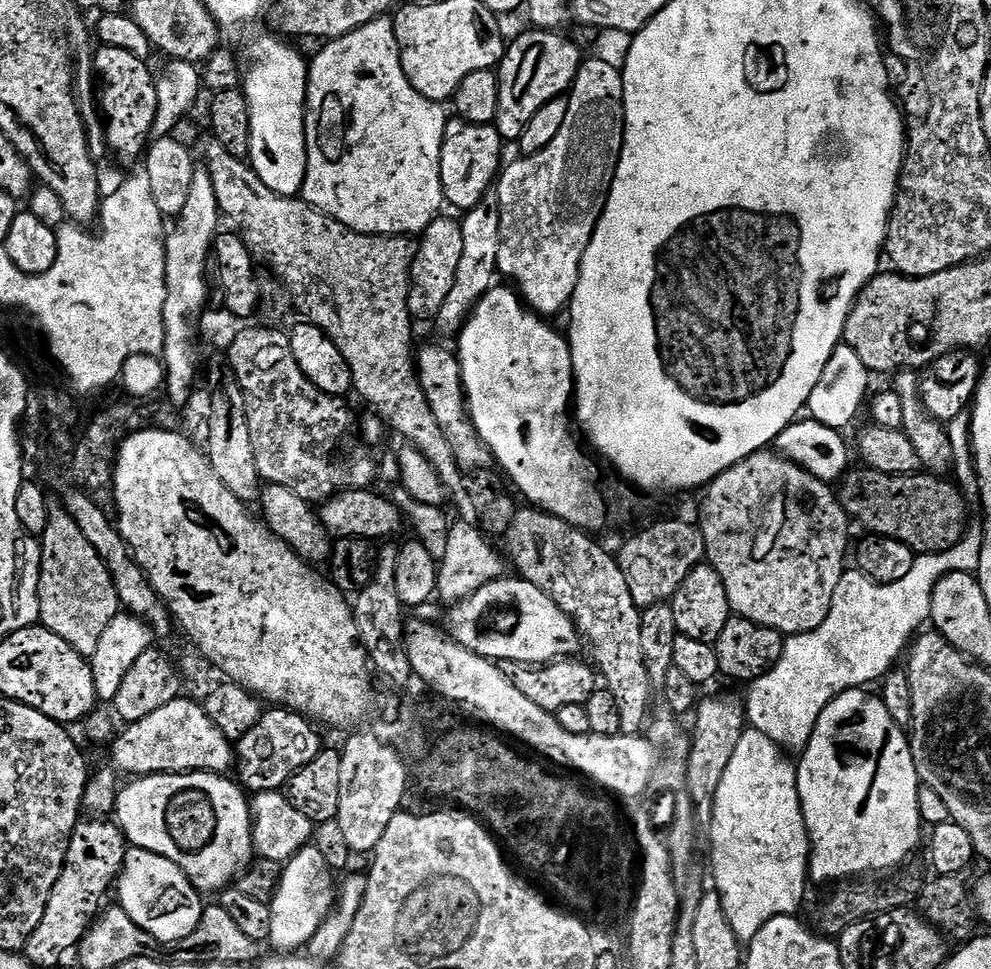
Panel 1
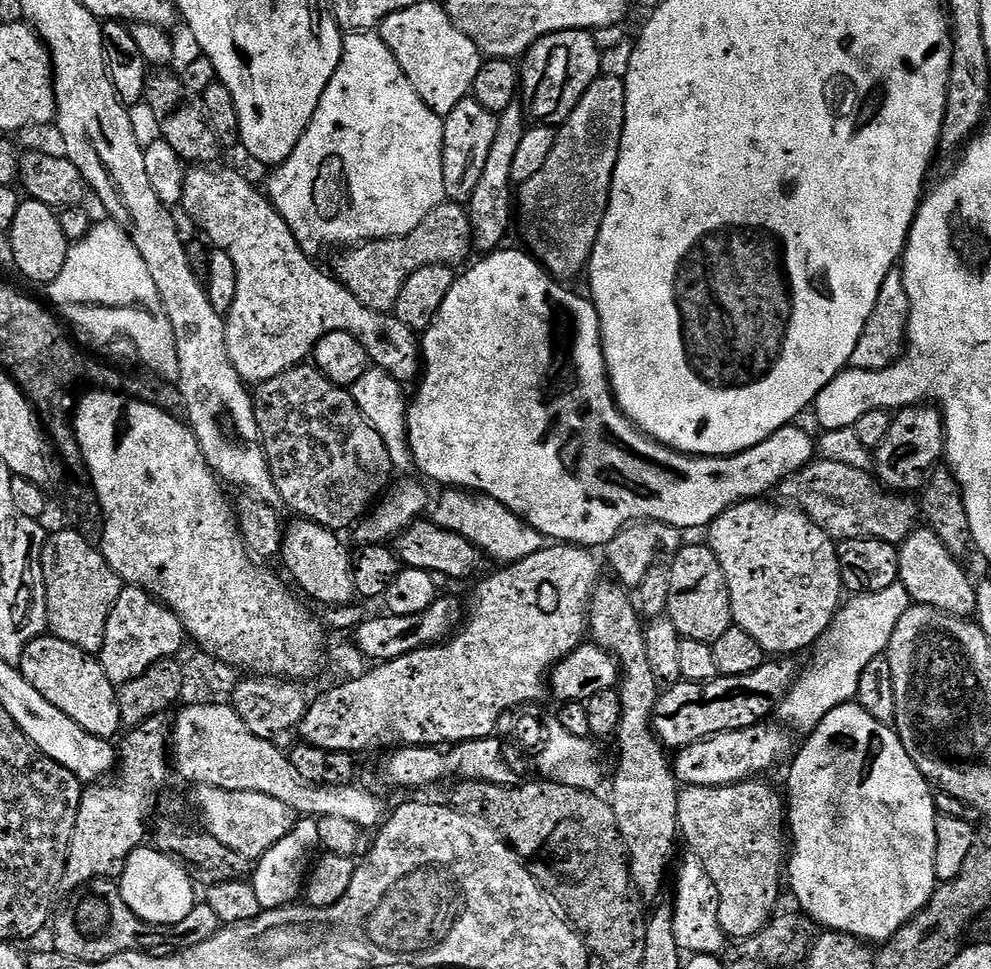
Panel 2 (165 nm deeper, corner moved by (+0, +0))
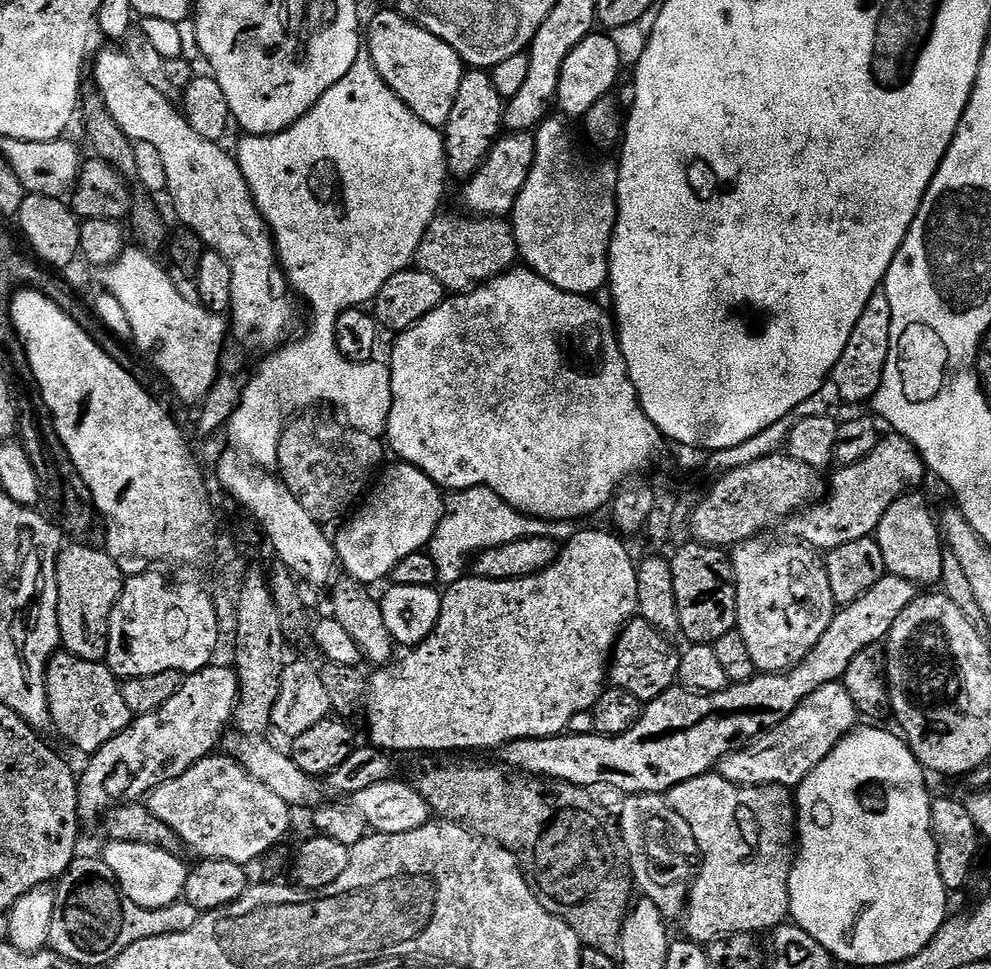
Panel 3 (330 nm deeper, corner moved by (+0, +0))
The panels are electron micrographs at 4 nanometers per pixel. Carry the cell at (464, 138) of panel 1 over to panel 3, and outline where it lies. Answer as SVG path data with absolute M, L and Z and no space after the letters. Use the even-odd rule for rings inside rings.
M465 71L462 86L458 86L458 98L454 98L454 110L450 110L450 118L442 129L449 177L457 176L460 182L466 182L482 167L493 144L502 135L505 107L506 101L494 90L494 82L487 71Z

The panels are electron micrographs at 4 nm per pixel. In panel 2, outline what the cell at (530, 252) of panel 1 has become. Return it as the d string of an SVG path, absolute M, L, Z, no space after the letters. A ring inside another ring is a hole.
M601 74L590 86L590 90L582 94L570 118L559 125L554 150L550 150L550 158L546 158L542 170L538 170L538 174L534 174L534 178L530 178L525 184L519 185L518 228L520 224L531 255L547 268L553 278L561 282L568 282L571 276L576 276L579 272L581 275L592 257L594 242L598 238L598 230L602 230L602 218L608 209L614 166L620 157L625 122L626 90L623 80Z

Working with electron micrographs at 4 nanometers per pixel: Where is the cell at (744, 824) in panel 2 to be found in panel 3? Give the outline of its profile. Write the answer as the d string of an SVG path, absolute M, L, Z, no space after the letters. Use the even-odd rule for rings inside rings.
M709 774L682 781L666 793L666 799L668 805L679 816L686 818L686 822L692 831L692 837L696 839L698 857L700 856L700 873L694 876L691 881L686 907L682 913L682 921L684 920L683 935L694 941L695 944L707 946L713 944L715 940L723 940L725 936L743 936L764 931L767 933L769 930L775 930L785 923L790 916L788 910L788 879L790 878L790 870L794 859L794 845L798 840L796 802L793 789L783 788L780 784L757 784L755 786L735 784L734 782L726 782L726 778L722 778L719 774Z

